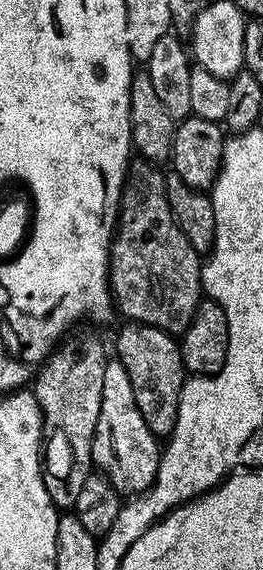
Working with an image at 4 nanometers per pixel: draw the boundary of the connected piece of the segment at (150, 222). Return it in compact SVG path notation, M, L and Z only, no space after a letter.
M137 160L130 165L128 174L125 175L125 186L121 190L121 209L117 216L117 229L113 236L113 244L109 247L109 288L111 291L112 301L126 315L124 316L131 322L142 322L148 326L159 328L163 332L180 336L191 324L191 320L197 311L197 305L203 301L203 287L201 284L201 268L203 265L202 255L198 254L195 248L191 248L191 240L187 240L187 236L183 236L183 232L179 228L179 224L175 220L175 216L171 212L171 204L167 204L167 196L165 195L165 174L162 173L154 163L144 160Z

